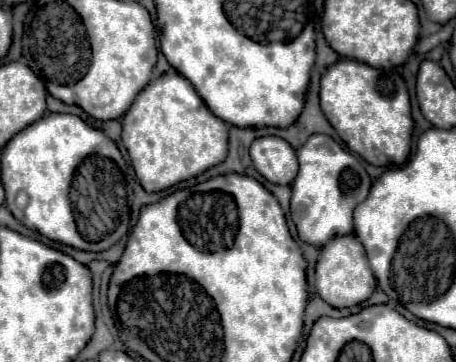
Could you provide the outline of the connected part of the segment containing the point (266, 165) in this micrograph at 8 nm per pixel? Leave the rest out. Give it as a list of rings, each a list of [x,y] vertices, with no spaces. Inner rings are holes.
[[[263,136],[251,144],[255,170],[273,184],[291,184],[297,174],[297,156],[289,142],[279,136]]]

